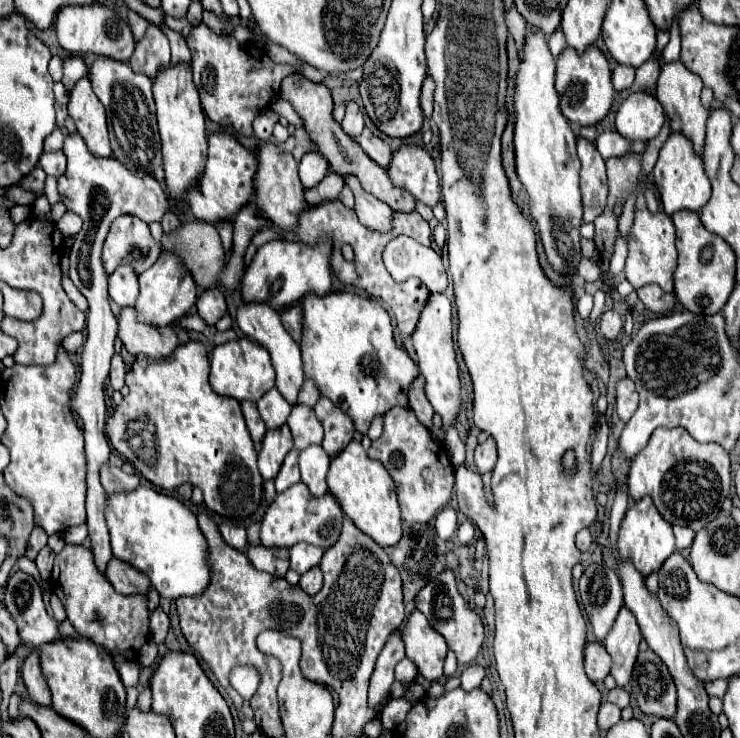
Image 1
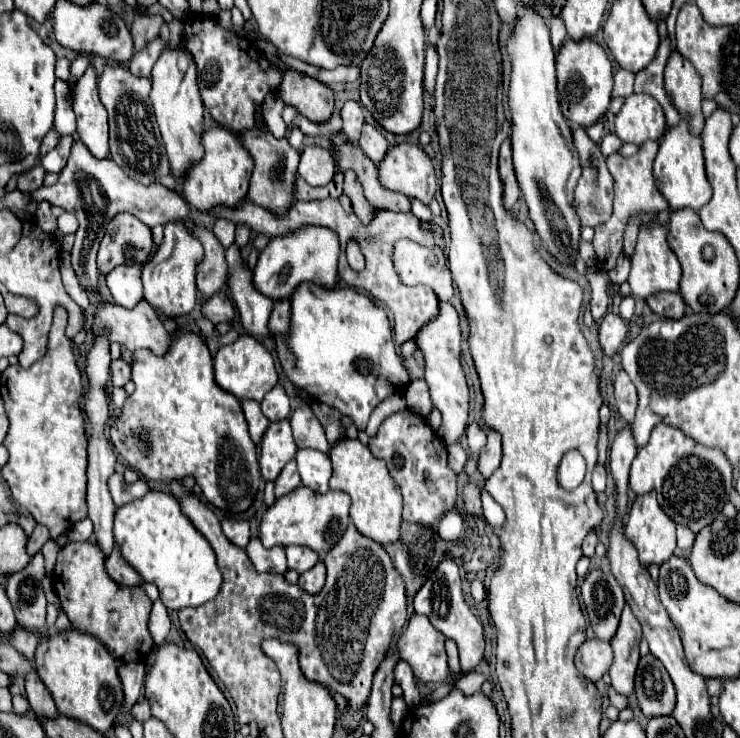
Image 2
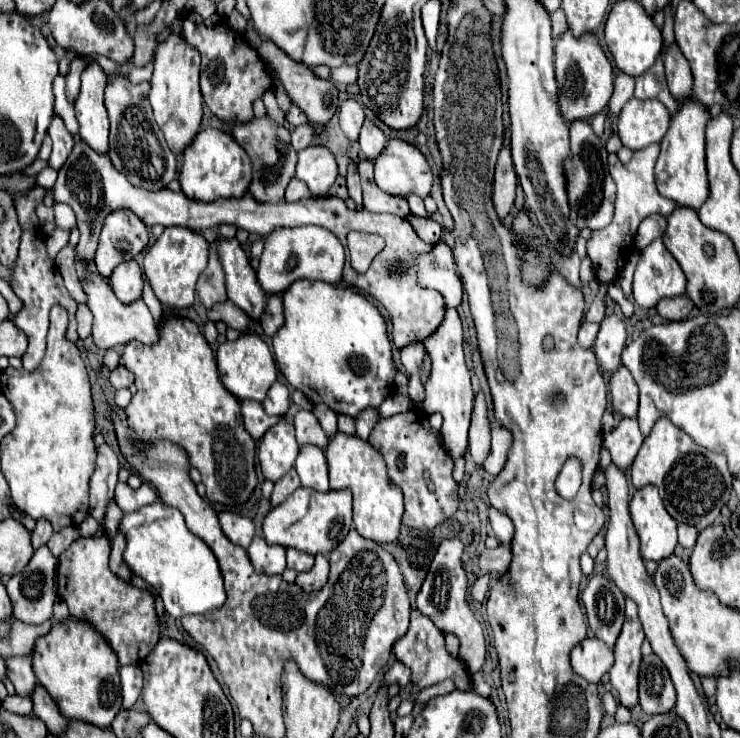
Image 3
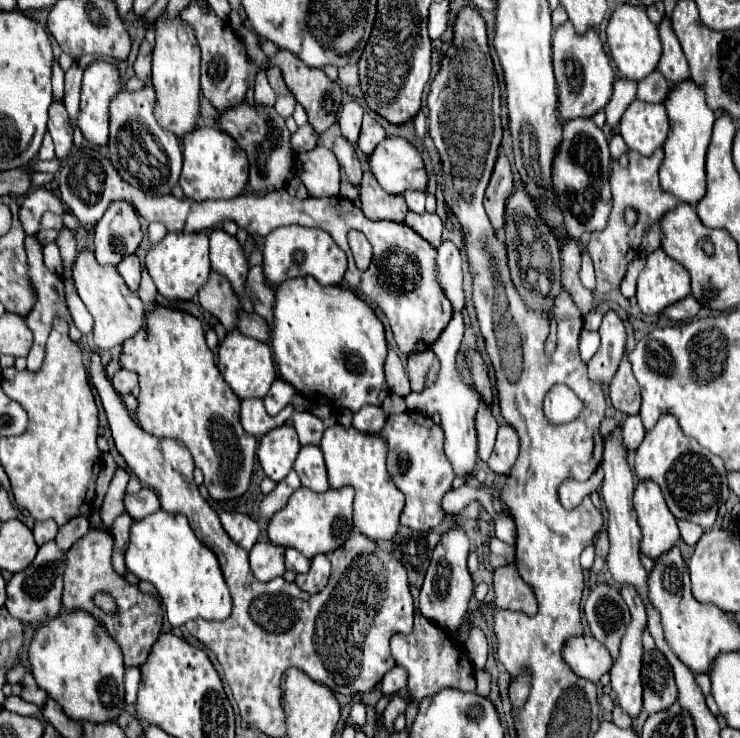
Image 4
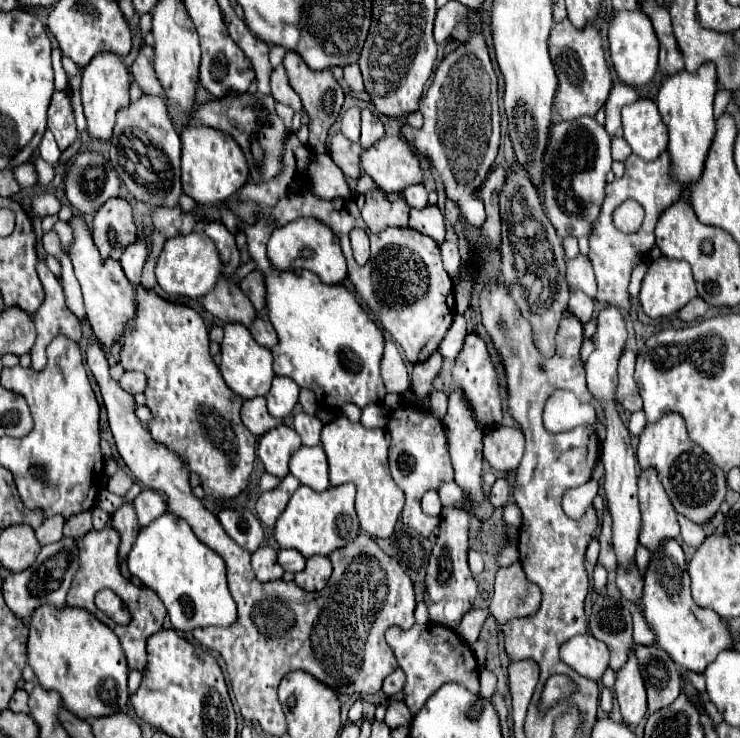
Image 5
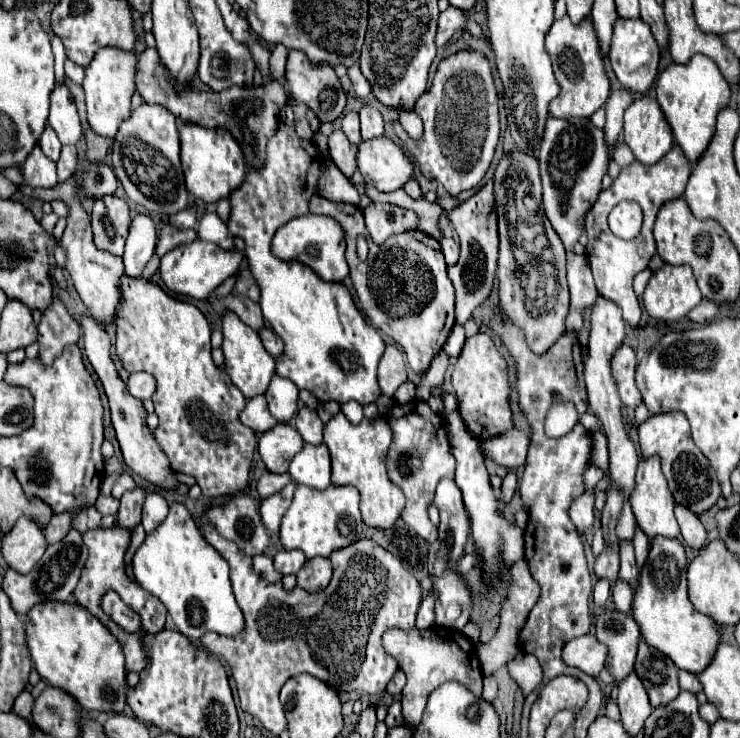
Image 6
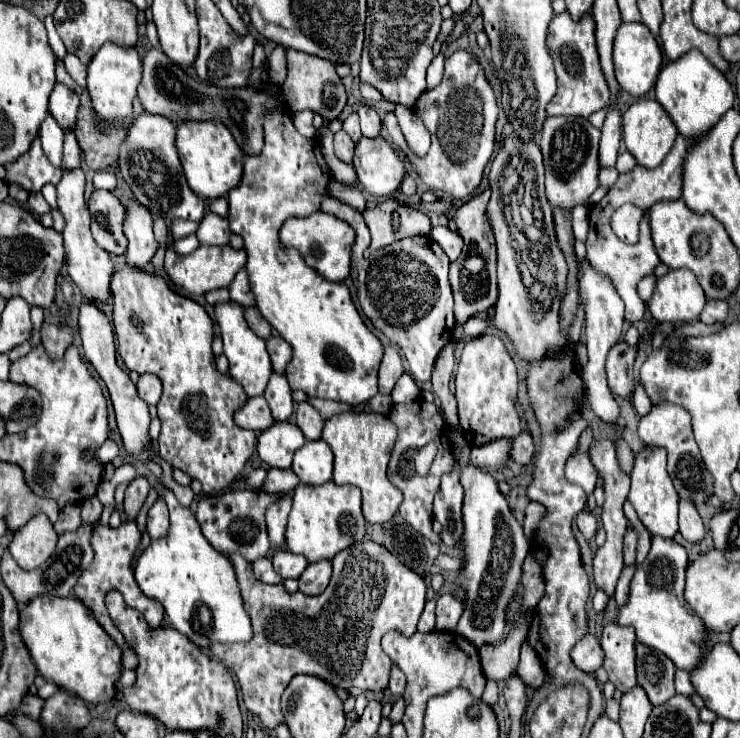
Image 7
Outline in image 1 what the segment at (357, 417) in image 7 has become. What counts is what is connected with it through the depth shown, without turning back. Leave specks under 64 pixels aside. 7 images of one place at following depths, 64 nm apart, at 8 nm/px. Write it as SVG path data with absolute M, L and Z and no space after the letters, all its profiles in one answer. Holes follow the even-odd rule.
M352 440L352 444L332 460L328 472L328 488L338 500L342 512L356 524L358 530L368 534L376 544L386 548L394 546L402 538L400 506L392 488L392 478L378 460L368 458L360 442Z

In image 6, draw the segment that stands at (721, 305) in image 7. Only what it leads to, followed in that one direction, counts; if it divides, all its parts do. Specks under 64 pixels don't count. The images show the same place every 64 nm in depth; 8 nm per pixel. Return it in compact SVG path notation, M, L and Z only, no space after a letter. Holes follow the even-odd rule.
M702 300L698 306L694 306L686 314L686 318L692 320L692 322L698 322L698 324L706 324L712 318L716 318L716 314L718 314L718 304L712 304L710 300Z

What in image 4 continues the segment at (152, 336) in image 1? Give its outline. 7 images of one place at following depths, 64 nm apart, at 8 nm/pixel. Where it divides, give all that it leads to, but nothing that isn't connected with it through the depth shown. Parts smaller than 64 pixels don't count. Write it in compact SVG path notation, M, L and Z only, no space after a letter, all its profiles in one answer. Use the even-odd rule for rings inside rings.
M82 250L74 262L72 268L76 290L86 304L88 312L94 316L94 344L100 350L112 350L114 346L120 346L124 340L136 336L138 332L146 330L146 308L138 296L132 296L124 288L124 280L120 280L120 274L116 268L100 268L96 264L96 258L90 250Z

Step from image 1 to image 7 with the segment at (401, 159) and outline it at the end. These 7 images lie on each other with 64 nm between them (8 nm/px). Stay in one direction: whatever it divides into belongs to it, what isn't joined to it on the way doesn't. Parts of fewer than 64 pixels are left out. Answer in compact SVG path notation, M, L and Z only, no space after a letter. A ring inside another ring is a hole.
M362 138L356 144L354 170L362 188L376 200L388 198L402 184L406 166L384 138Z

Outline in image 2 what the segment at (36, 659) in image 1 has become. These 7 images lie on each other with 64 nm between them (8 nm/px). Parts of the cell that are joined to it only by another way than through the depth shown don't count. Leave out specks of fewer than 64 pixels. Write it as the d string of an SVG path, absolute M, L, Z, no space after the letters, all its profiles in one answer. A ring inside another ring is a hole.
M30 670L26 674L26 700L30 702L30 708L34 710L34 714L38 718L42 718L42 716L48 716L48 718L56 716L52 694L44 686L44 682L40 680L36 670Z

